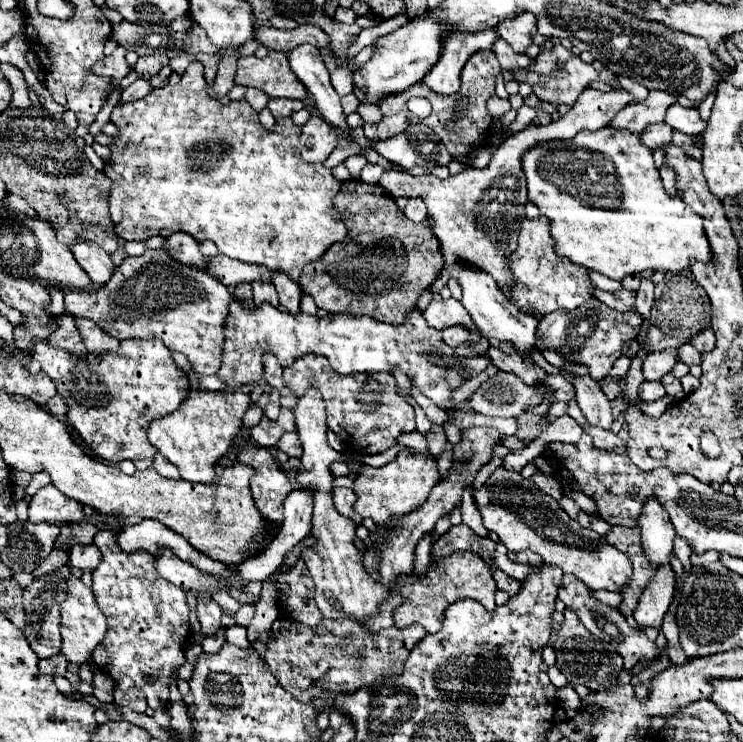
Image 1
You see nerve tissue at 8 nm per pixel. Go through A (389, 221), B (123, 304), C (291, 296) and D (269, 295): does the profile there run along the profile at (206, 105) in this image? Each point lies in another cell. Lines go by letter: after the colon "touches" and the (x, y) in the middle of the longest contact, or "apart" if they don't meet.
A: touches (333, 243)
B: touches (218, 279)
C: touches (284, 273)
D: touches (261, 279)

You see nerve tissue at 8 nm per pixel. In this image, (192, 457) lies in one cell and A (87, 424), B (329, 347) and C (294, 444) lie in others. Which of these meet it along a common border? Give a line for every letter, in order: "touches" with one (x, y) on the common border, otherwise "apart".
A: touches (161, 417)
B: touches (243, 385)
C: apart

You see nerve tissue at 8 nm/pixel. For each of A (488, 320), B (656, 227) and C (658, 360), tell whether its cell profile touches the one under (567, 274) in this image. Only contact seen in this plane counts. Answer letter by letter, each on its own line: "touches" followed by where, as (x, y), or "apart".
A: touches (516, 306)
B: touches (554, 248)
C: apart

